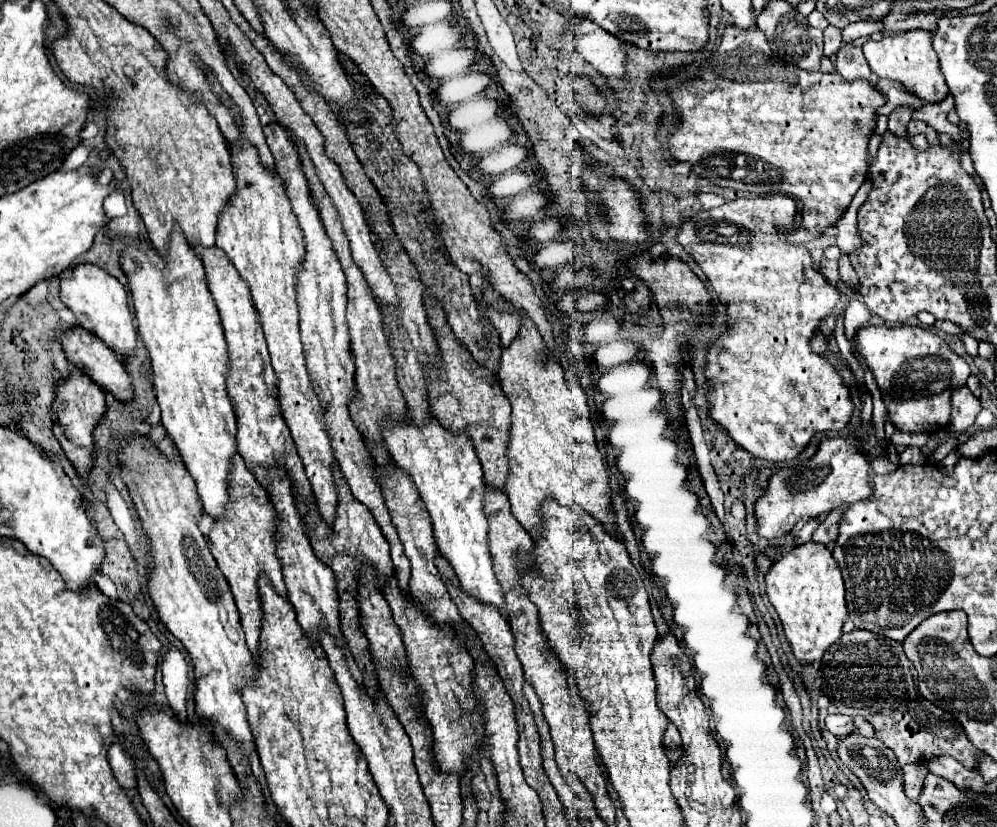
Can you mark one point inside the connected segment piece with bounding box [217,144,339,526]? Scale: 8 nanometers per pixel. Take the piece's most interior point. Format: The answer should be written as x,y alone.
258,233

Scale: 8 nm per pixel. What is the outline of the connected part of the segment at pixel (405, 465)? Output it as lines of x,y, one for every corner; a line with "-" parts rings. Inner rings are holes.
429,418
425,428
417,428
409,420
409,428
393,428
393,432
389,432
389,454
393,456
397,468
411,476
419,498
429,512
437,544
441,544
441,556
455,570
461,590
481,604
493,604
501,616
509,620
505,592
495,578
489,554
489,524
483,510
483,470
469,438
447,432
435,418

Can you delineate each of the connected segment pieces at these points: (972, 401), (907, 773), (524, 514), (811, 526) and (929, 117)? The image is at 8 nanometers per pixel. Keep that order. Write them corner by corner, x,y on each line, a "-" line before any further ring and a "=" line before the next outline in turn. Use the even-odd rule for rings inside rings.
967,386
957,388
957,392
953,392
951,396
951,422
949,422
949,430
951,432
965,432
967,428
973,426
979,410
981,410
981,400
977,396
973,396
973,392
=
915,762
915,764
907,764
903,766
903,776
905,776
905,790
909,792
909,796
913,796
913,800
917,800
923,792
923,780
929,774
927,766
923,762
=
525,320
521,326
521,336
511,342
509,348
503,350
501,354
501,388
505,396
511,402
511,436
507,444
507,456
511,464
509,480
507,480
507,498
511,502
511,512
517,516
517,522
529,532
533,540
541,540
541,530
543,530
543,512
541,504
545,500
555,500
557,504
579,504
589,516
599,520
605,526
605,532
611,534
617,542
625,544
619,536
617,528
617,512
611,496
611,484
609,484
609,474
603,464
603,456
597,446
595,438
595,424
591,418
591,410
587,402
587,395
582,388
582,398
573,400
572,392
567,388
567,382
563,378
563,368
549,358
545,364
539,360
539,354
545,352
545,342
541,340
539,332
=
815,518
815,520
811,520
809,524
805,524
799,532
795,532
795,544
803,544
803,542
811,540
811,536
813,536
813,532
819,528
819,524
821,524
821,518
=
949,94
945,100
937,104
925,104
921,110
913,112
913,120
923,120
929,126
933,126
938,134
949,134
956,143
963,141
957,125
950,123
947,119
949,110
955,108
955,100

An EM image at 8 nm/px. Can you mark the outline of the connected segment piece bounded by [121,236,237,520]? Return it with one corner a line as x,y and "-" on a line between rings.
173,236
173,240
169,242
169,256
161,256
155,250
145,252
141,244
129,246
127,254
121,258
121,266
127,274
133,294
137,332
145,348
149,350
155,396
161,408
161,422
177,444
185,468
197,484
197,494
205,514
213,520
223,520
227,510
225,506
229,502
231,460
237,454
237,414
227,392
227,342
223,336
215,300
211,298
211,292
205,282
203,264
197,256
193,256
193,252
189,252
189,248
185,248
185,240
181,240
181,236

